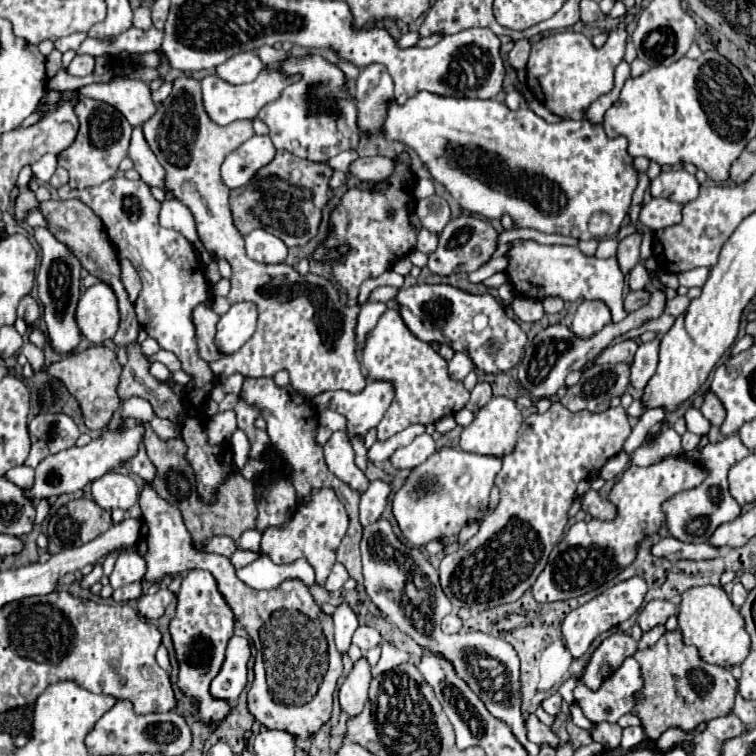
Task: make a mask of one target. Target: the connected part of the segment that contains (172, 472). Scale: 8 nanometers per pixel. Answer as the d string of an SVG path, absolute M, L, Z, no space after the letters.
M144 424L144 446L148 450L148 456L152 464L156 466L156 476L152 480L152 488L160 498L170 502L182 512L184 524L190 530L194 538L194 546L198 548L206 538L210 536L230 536L232 540L238 540L244 530L256 528L256 498L254 498L254 482L246 480L240 472L234 472L226 484L218 490L218 502L216 504L202 504L198 500L196 484L194 484L194 472L190 472L190 464L186 464L186 446L180 438L174 440L162 440L152 430L150 424Z

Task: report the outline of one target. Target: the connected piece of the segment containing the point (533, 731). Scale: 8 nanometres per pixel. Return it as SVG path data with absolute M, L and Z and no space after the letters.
M534 714L526 718L526 728L528 728L528 740L534 744L548 744L554 750L560 746L560 738L552 732L550 726L542 724Z

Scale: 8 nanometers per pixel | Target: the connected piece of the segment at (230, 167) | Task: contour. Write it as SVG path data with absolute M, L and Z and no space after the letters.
M252 136L238 150L234 150L222 164L222 178L228 188L240 188L248 184L254 174L272 162L276 148L270 136Z

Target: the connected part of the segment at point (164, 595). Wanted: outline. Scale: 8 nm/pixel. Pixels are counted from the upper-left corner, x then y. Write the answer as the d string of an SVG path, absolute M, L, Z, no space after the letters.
M160 588L154 596L144 594L144 596L138 600L138 612L140 612L144 618L148 618L148 620L156 620L156 618L160 618L160 616L164 614L166 606L168 606L170 602L174 602L174 600L176 600L176 596L174 596L168 588Z

